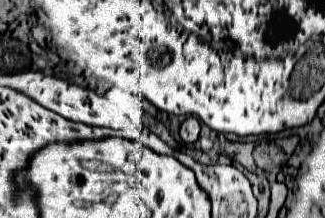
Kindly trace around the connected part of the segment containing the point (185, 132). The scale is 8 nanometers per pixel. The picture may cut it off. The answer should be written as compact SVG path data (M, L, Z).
M187 117L183 123L181 123L181 129L179 129L179 135L185 143L195 143L197 137L199 137L199 121L195 117Z

